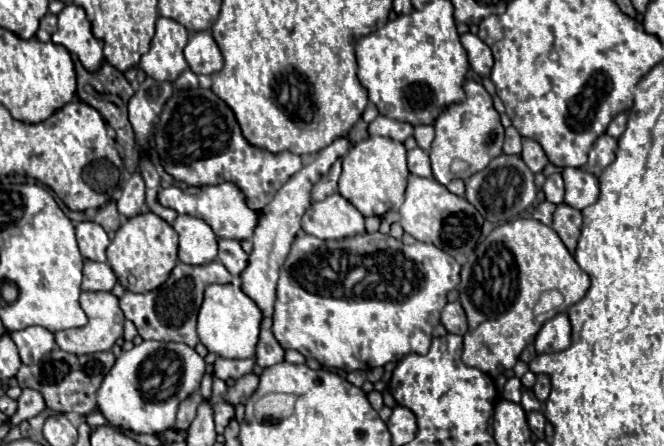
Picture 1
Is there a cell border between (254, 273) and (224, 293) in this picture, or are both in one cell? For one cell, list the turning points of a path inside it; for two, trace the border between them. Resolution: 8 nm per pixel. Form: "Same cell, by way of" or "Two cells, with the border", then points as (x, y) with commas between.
Two cells, with the border (239, 283), (242, 287), (242, 292), (249, 296), (262, 311), (260, 335), (258, 336), (256, 353), (253, 358)

